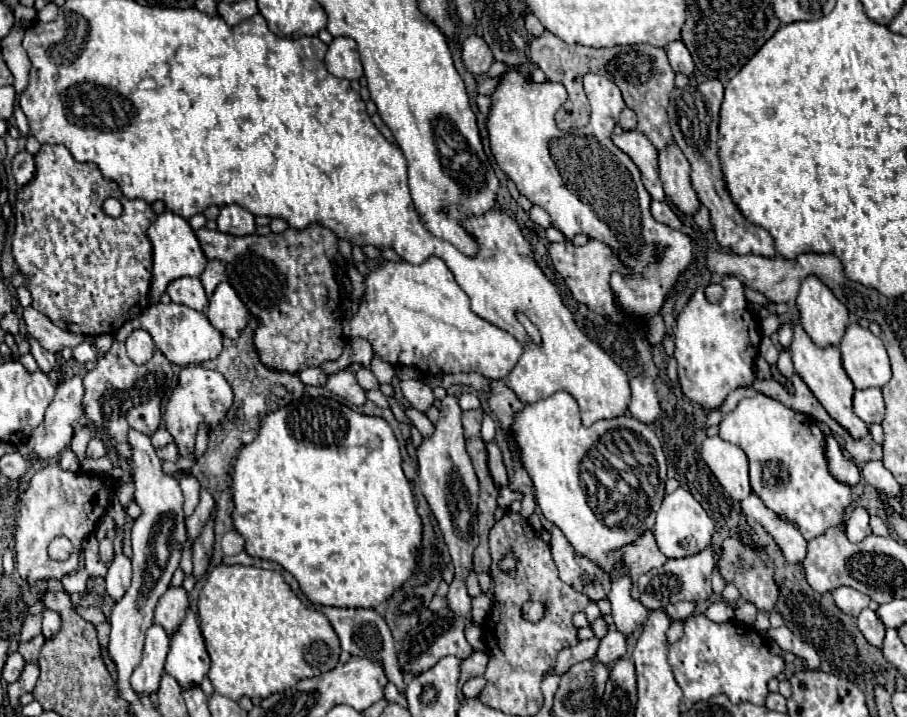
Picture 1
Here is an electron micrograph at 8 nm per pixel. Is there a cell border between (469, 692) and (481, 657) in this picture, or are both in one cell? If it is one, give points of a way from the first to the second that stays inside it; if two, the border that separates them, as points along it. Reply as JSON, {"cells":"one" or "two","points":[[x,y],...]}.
{"cells":"two","points":[[460,686],[464,685],[468,680],[470,680],[470,678],[475,678],[476,676],[483,676]]}

